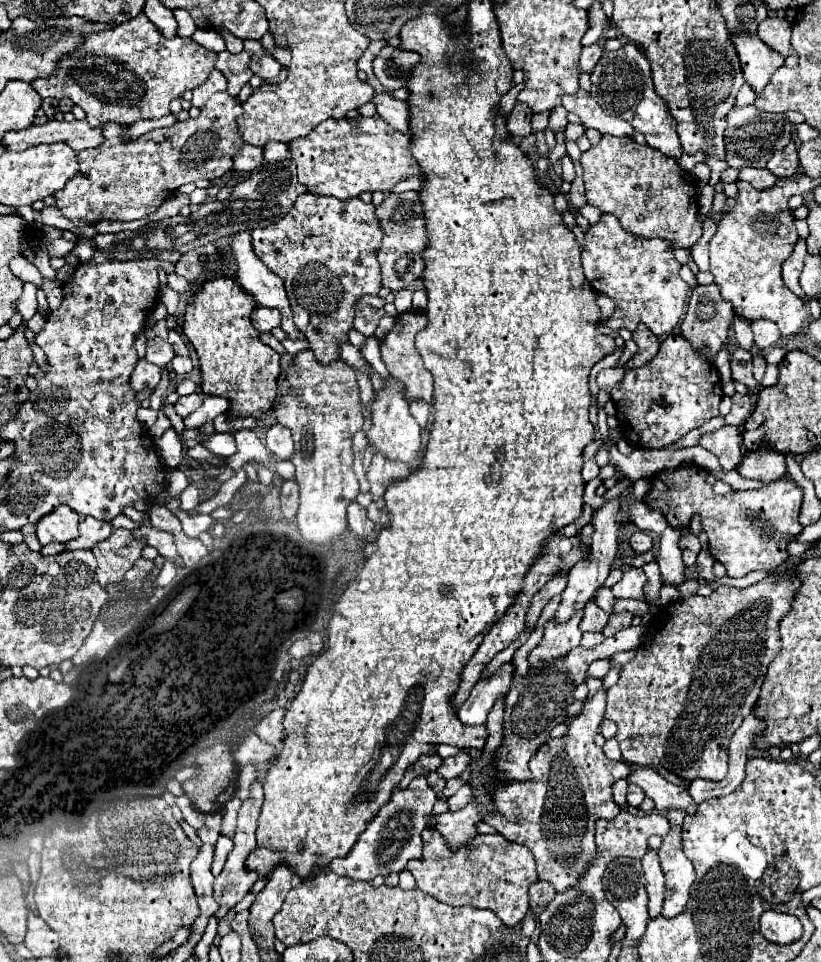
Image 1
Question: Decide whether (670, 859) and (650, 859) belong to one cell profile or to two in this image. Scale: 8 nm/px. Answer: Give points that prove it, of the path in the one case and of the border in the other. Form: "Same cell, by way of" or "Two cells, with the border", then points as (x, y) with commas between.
Two cells, with the border (657, 851), (658, 863), (660, 863), (661, 865), (662, 873), (664, 874), (666, 884), (666, 894), (664, 899), (662, 917)

